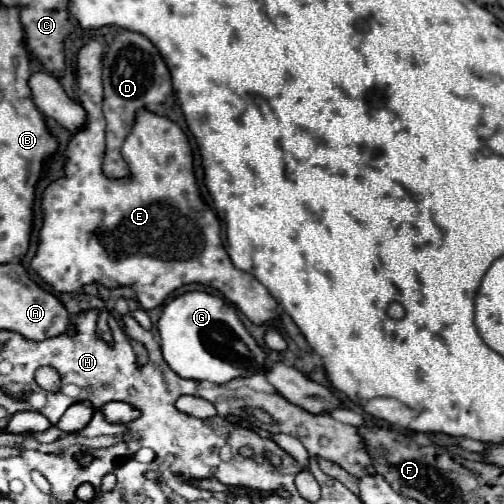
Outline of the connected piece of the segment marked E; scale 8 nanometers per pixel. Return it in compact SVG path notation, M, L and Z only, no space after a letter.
M90 41L78 53L78 93L80 103L88 113L88 123L68 143L66 149L66 177L52 183L44 191L42 209L44 223L40 229L40 245L32 267L38 275L60 293L74 293L88 283L102 283L104 287L128 285L136 291L140 305L148 311L164 303L164 299L184 283L202 283L218 289L230 303L234 303L254 325L264 325L280 319L278 303L268 289L250 273L232 265L224 245L222 229L216 213L204 203L194 175L194 155L186 133L166 117L150 111L138 111L136 123L122 145L122 157L130 165L132 177L126 181L108 179L102 173L102 149L106 149L106 121L102 115L102 53L98 41Z

